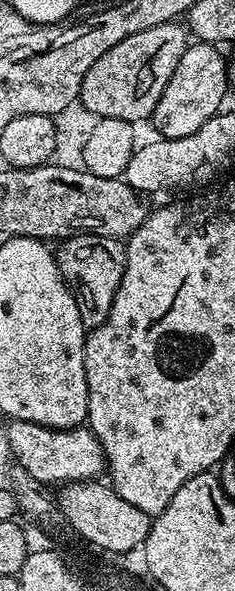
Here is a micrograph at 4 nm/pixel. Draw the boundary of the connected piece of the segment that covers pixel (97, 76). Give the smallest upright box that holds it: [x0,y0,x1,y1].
[80,21,188,124]

